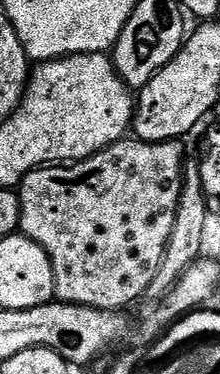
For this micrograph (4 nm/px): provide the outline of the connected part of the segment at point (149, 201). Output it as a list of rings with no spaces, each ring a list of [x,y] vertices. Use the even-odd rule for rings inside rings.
[[[124,140],[74,164],[52,164],[23,177],[17,193],[21,200],[20,231],[51,257],[55,298],[73,306],[126,311],[146,295],[161,268],[165,248],[173,236],[183,191],[185,157],[178,141]]]

